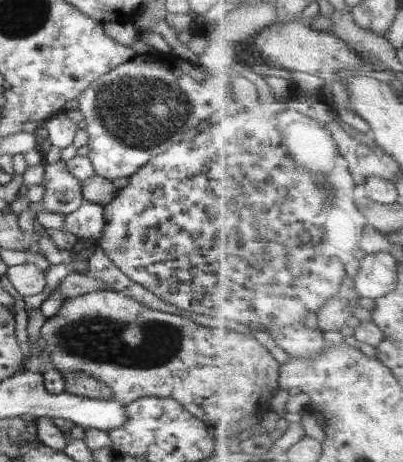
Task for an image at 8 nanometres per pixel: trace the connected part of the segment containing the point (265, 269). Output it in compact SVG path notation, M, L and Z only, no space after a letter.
M276 101L276 103L262 103L260 107L250 107L246 109L244 113L236 113L236 115L214 115L208 119L208 125L204 131L198 131L192 139L186 139L178 145L172 145L170 149L166 149L166 153L160 153L160 155L155 155L144 167L141 167L134 175L129 177L128 185L118 190L116 197L110 200L110 203L107 203L104 208L104 227L102 228L102 233L99 238L96 239L95 244L99 245L103 252L112 260L112 263L118 268L121 269L134 283L140 283L142 287L146 287L148 291L152 291L154 295L158 295L160 299L168 301L168 303L174 303L174 307L178 309L184 309L184 311L192 311L192 313L202 313L202 315L210 315L214 319L234 319L234 321L240 321L236 323L240 328L250 327L250 323L262 323L266 328L270 326L292 326L297 322L304 322L310 317L310 313L319 314L319 312L326 308L330 299L336 298L344 286L344 280L348 276L348 261L356 259L356 251L362 249L361 245L363 244L364 236L366 235L365 229L366 226L370 224L369 216L361 210L360 202L356 201L356 185L359 183L353 174L353 170L350 167L350 160L346 159L346 156L342 153L341 147L336 143L337 139L332 135L333 131L330 131L330 128L327 128L323 125L321 121L310 117L294 117L292 113L286 111L286 102Z

